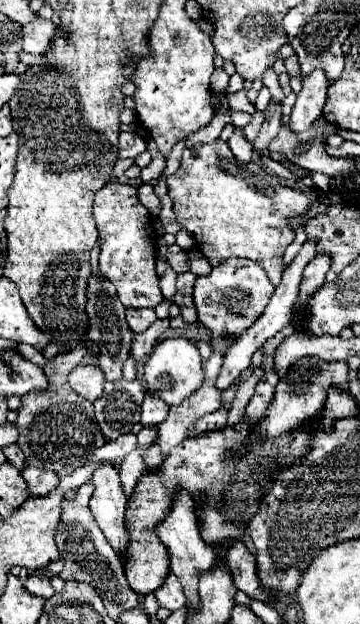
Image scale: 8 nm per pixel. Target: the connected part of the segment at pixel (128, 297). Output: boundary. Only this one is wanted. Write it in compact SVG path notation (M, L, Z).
M108 182L94 200L94 218L100 232L100 272L116 286L126 308L156 308L164 296L156 274L156 232L150 212L140 204L136 186Z

